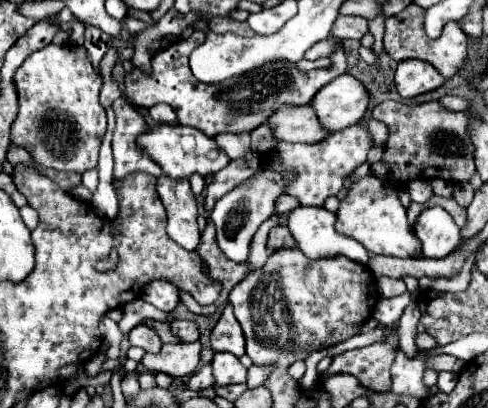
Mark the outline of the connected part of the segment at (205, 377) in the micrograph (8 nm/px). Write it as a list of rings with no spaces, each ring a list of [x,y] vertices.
[[[207,363],[207,365],[203,365],[195,375],[191,375],[191,379],[189,379],[189,389],[191,389],[191,391],[199,391],[199,389],[211,387],[213,383],[215,383],[215,377],[213,377],[213,373],[211,373],[211,363]]]

